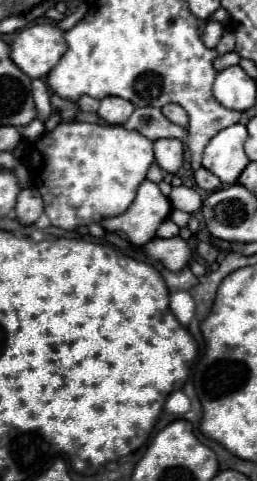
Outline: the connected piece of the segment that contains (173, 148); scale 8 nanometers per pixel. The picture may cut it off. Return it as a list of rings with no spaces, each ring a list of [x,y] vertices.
[[[159,138],[155,140],[155,162],[165,170],[175,174],[183,164],[185,146],[179,138]]]

